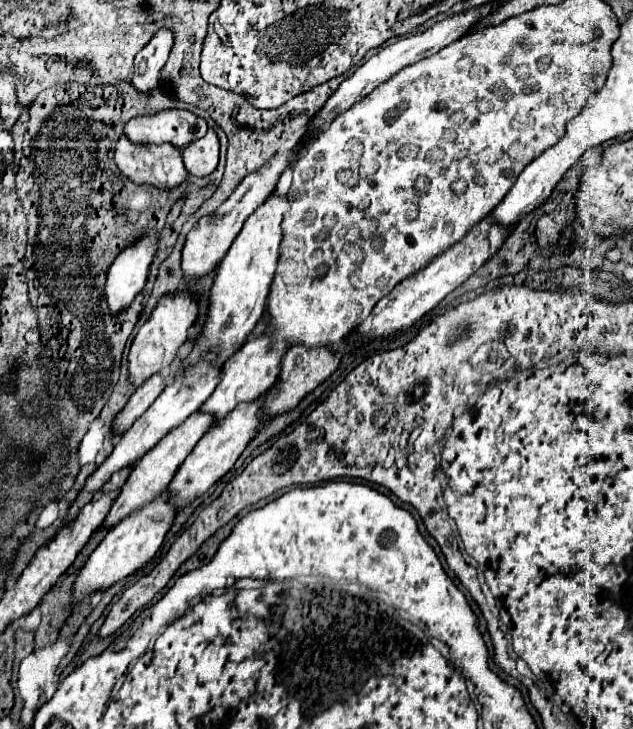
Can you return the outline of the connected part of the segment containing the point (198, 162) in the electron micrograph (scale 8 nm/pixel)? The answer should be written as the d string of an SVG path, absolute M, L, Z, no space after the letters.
M208 130L206 136L200 138L198 142L188 144L182 150L182 160L188 174L198 176L198 178L212 174L218 166L218 148L220 144L214 130Z

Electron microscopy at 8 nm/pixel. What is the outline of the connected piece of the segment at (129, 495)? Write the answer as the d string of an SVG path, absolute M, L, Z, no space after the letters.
M198 410L194 414L190 414L176 430L170 430L150 452L144 454L144 458L140 458L140 462L132 468L130 478L126 480L118 500L112 504L112 510L108 512L102 528L112 528L116 526L122 518L126 518L132 510L144 506L146 502L150 502L152 498L156 498L156 494L160 494L170 480L174 478L176 470L180 468L180 464L186 460L186 456L194 450L196 442L206 434L206 430L212 426L212 418L208 418L208 414L200 414Z

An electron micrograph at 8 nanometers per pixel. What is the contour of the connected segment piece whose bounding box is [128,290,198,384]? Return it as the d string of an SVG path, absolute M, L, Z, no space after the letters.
M182 290L178 294L166 294L164 298L158 300L156 308L152 310L150 318L146 320L146 324L138 330L138 334L134 336L134 342L130 346L130 382L132 384L142 384L146 378L160 374L164 368L170 366L170 362L174 360L180 344L184 344L188 340L188 328L196 322L198 318L198 296Z

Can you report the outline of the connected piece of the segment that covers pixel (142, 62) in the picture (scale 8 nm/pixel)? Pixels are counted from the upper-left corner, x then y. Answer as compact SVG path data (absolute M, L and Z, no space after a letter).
M158 30L158 34L136 54L134 58L134 76L132 86L140 94L152 94L154 88L160 86L160 70L164 68L170 48L172 48L172 32Z

